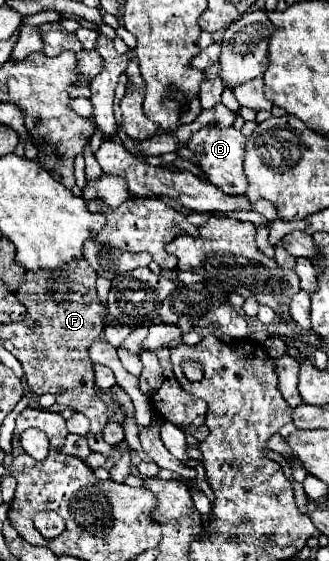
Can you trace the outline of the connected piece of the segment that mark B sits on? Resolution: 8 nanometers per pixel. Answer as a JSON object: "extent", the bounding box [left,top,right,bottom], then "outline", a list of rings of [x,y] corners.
{"extent":[189,127,247,195],"outline":[[[205,127],[201,131],[197,131],[195,135],[191,135],[189,145],[193,147],[193,151],[197,151],[197,161],[201,165],[201,169],[205,171],[207,179],[217,185],[223,193],[227,195],[244,195],[247,188],[247,180],[241,169],[241,157],[245,151],[245,135],[241,131],[237,131],[235,127],[229,129],[217,129],[217,127]]]}

